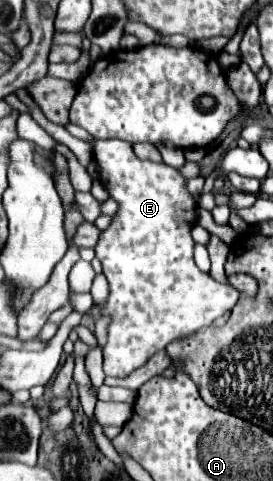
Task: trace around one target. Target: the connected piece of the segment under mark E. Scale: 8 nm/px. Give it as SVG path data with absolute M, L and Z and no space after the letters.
M120 139L96 141L94 159L100 167L102 185L108 189L110 197L120 203L120 209L112 225L100 235L95 247L95 256L100 260L102 272L110 286L110 297L102 309L92 311L92 317L108 315L112 319L108 327L108 343L104 347L104 373L110 377L128 377L170 341L190 335L200 327L212 325L214 319L222 317L236 305L240 293L230 285L214 281L208 273L196 267L194 241L190 235L196 221L196 203L184 189L186 179L178 173L178 169L164 163L138 159L132 145Z

